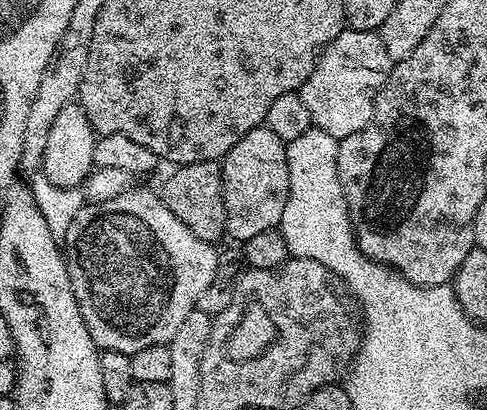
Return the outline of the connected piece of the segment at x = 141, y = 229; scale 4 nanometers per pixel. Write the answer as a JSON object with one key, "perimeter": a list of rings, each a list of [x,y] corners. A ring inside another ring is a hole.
{"perimeter":[[[130,187],[123,195],[115,199],[107,199],[107,203],[86,204],[85,208],[75,215],[71,227],[63,235],[63,252],[65,254],[65,264],[69,266],[69,278],[71,287],[75,291],[75,299],[79,303],[79,311],[83,315],[83,323],[87,323],[87,331],[91,331],[91,339],[97,345],[98,350],[117,351],[132,354],[135,351],[143,351],[143,347],[155,347],[156,345],[168,345],[169,341],[179,331],[183,319],[191,315],[191,311],[197,308],[199,295],[203,295],[204,289],[210,285],[211,279],[215,279],[215,267],[219,256],[218,250],[210,242],[196,237],[195,234],[162,203],[160,196],[149,189],[136,189]]]}

